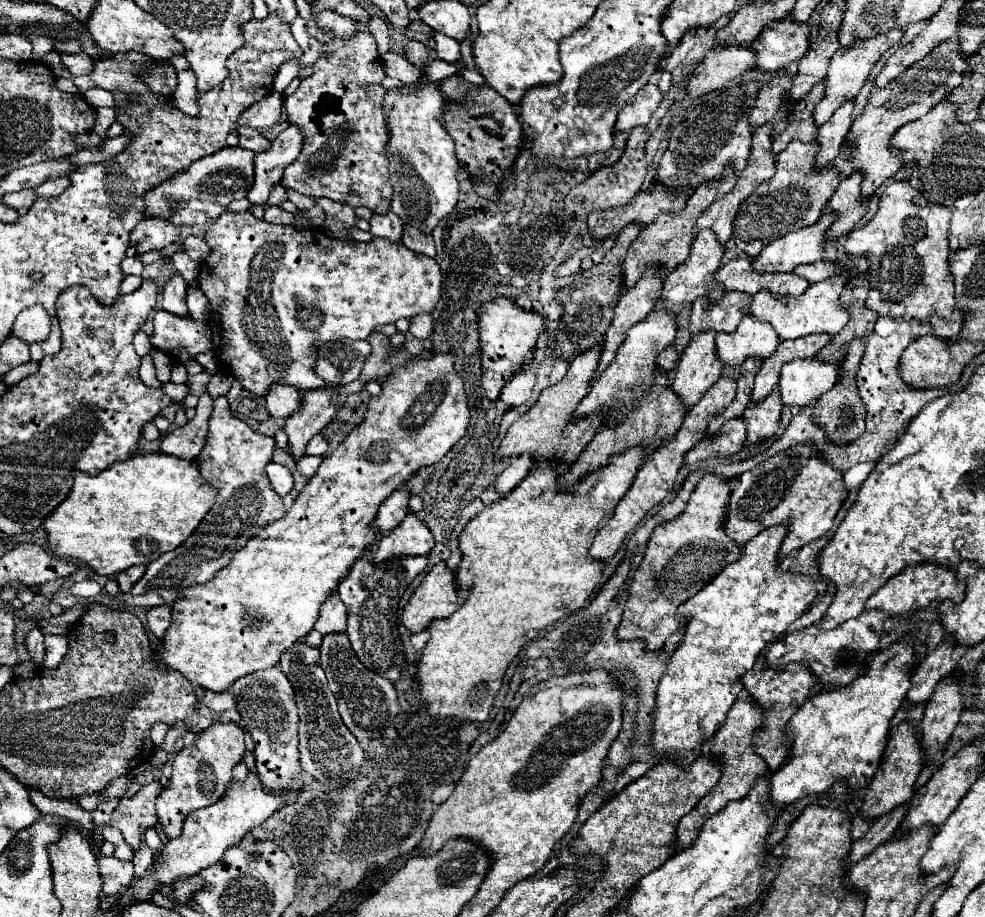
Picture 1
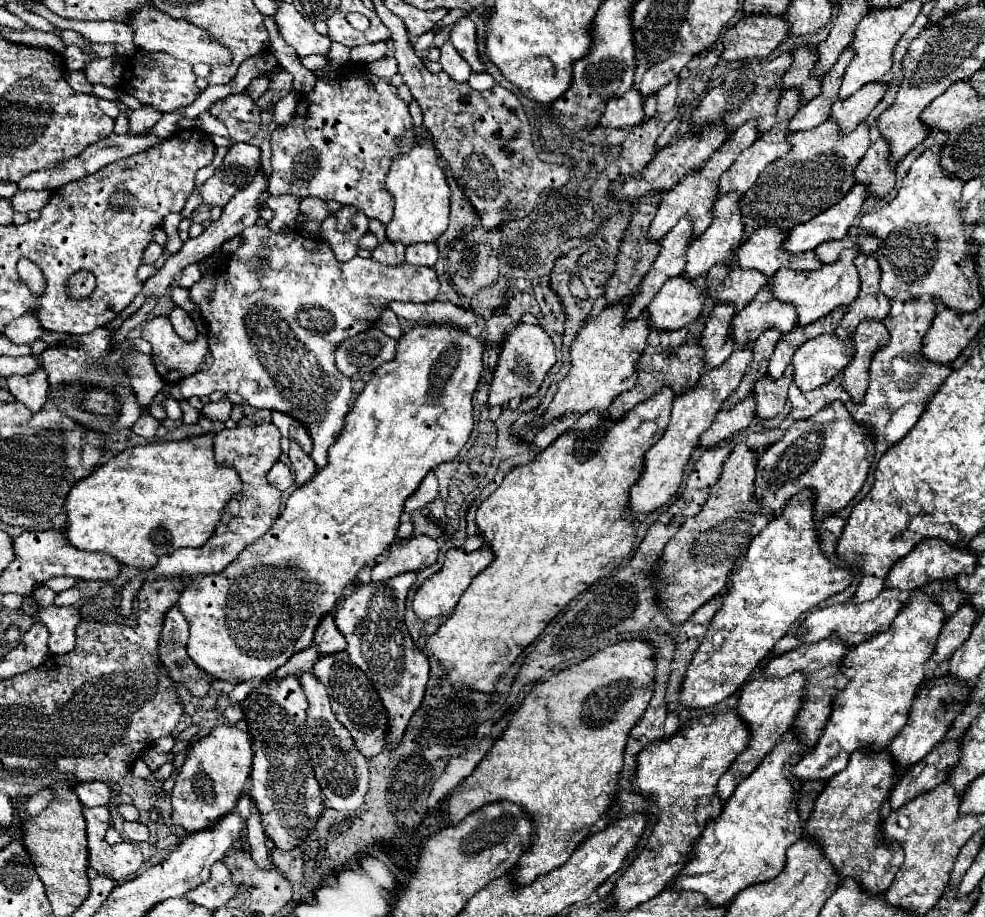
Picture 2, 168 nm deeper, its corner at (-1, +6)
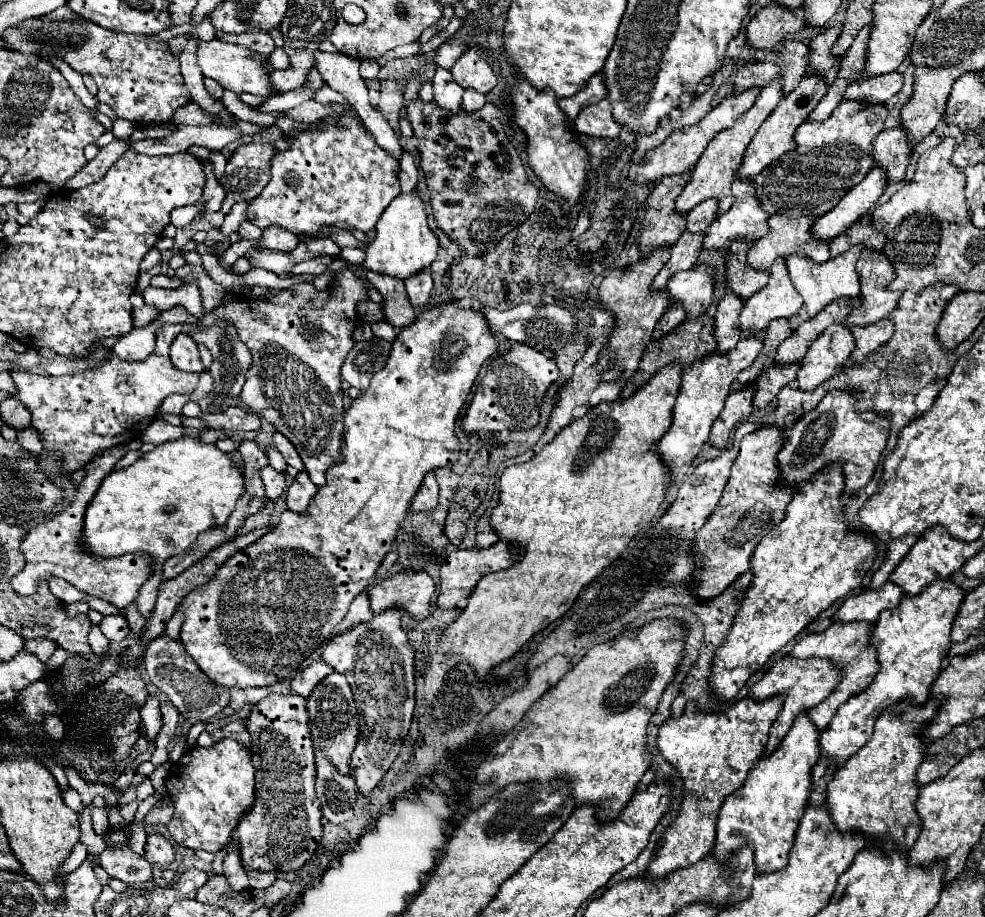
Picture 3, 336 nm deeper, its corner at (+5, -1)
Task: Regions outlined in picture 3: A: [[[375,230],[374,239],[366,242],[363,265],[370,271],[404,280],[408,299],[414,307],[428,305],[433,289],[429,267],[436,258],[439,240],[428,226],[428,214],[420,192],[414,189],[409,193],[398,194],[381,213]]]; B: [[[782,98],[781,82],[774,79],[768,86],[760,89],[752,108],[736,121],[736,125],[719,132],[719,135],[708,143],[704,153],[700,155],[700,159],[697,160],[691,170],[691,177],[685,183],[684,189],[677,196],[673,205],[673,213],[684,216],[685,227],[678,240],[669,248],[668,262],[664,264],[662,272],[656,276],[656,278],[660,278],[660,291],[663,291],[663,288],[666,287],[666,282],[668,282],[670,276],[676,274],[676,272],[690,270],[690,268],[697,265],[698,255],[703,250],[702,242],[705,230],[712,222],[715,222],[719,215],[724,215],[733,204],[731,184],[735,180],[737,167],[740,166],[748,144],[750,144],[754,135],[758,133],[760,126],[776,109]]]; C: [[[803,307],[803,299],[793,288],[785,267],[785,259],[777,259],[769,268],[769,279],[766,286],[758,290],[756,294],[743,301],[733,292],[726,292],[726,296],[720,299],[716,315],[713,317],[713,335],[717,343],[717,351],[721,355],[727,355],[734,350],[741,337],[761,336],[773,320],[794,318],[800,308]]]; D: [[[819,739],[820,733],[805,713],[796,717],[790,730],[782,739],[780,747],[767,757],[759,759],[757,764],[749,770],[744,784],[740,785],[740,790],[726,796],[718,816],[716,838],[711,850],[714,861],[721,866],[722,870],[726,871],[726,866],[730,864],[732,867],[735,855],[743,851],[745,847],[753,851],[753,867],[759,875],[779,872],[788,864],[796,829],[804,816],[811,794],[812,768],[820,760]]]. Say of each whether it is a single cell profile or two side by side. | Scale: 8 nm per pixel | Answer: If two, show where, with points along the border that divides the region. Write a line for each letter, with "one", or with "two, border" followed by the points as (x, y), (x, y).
A: two, border (428, 267), (421, 267), (405, 281)
B: two, border (719, 214), (716, 208), (716, 201), (713, 198), (708, 198), (683, 215)
C: two, border (744, 301), (736, 321), (742, 335)
D: one

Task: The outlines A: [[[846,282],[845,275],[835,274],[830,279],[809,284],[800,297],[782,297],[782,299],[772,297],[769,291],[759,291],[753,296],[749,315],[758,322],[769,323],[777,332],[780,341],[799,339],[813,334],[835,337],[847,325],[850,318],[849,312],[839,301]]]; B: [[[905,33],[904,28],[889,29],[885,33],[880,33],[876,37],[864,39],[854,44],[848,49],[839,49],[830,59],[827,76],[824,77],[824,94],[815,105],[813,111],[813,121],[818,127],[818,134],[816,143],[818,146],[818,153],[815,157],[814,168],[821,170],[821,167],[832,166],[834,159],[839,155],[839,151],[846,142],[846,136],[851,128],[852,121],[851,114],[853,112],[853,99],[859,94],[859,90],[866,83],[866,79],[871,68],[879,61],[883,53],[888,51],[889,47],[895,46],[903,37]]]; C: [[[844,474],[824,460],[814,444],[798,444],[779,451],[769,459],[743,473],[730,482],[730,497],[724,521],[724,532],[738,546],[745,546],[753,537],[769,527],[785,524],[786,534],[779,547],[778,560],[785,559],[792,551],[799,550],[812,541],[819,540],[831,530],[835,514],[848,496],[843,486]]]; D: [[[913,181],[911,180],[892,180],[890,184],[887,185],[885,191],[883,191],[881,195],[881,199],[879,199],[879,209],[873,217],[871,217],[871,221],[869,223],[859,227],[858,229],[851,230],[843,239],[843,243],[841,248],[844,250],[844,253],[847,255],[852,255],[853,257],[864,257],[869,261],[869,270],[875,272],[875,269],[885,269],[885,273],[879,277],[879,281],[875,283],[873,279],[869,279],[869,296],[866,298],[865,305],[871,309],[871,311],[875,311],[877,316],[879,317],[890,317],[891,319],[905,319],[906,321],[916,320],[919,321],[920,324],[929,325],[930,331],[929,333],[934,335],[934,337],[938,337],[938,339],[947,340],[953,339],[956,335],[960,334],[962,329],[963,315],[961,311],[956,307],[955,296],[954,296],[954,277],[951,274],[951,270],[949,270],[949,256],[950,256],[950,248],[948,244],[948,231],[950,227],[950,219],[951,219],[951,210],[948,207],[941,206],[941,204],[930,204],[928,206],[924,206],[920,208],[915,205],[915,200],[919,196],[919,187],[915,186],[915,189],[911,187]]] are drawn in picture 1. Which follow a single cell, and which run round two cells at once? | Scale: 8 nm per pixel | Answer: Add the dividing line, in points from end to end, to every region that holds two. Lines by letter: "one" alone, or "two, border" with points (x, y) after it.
A: one
B: two, border (851, 101), (845, 100), (818, 128)
C: one
D: one

